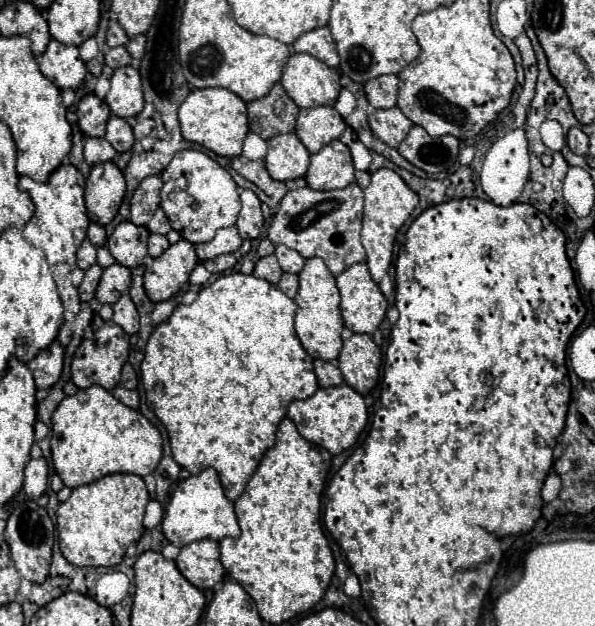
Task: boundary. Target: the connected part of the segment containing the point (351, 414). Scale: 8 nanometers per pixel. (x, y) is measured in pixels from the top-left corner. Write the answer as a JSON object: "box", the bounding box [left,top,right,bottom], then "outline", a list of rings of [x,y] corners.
{"box":[287,383,367,455],"outline":[[[341,383],[327,389],[319,389],[315,395],[303,401],[293,401],[287,409],[287,417],[293,419],[303,439],[309,439],[309,443],[321,445],[331,455],[337,455],[343,449],[349,449],[355,443],[357,435],[367,425],[367,407],[365,407],[363,397],[357,391]]]}

